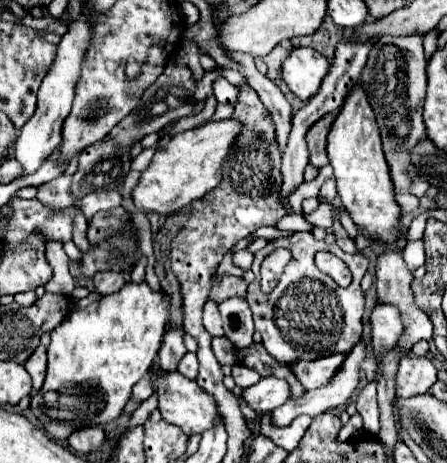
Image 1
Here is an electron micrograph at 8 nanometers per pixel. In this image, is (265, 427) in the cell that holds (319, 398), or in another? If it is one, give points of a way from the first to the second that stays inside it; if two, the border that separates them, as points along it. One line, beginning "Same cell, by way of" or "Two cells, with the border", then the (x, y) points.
Two cells, with the border (270, 412), (271, 424), (276, 427), (287, 427), (300, 415), (307, 415), (312, 418)

